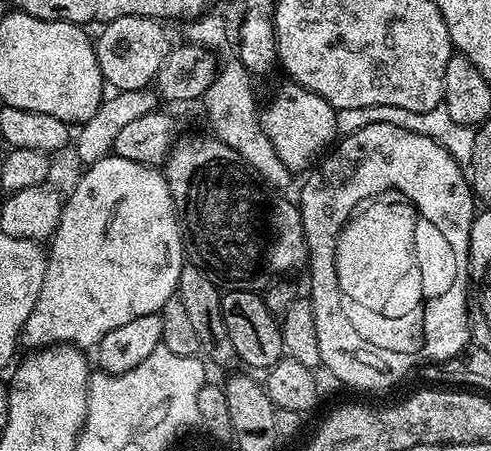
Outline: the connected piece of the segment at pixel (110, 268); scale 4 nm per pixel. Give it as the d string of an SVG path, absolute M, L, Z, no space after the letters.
M109 156L98 160L83 172L85 174L77 180L76 187L72 190L72 195L63 199L60 219L56 225L56 233L50 239L52 247L49 245L46 250L48 255L46 280L42 280L42 292L38 292L38 300L34 303L34 312L30 312L30 320L26 320L24 325L23 345L25 347L27 345L32 346L28 348L31 348L33 351L43 350L46 346L57 344L67 344L81 348L92 346L92 348L96 348L99 347L102 336L106 336L106 332L114 332L114 328L120 327L121 324L127 324L130 320L138 320L138 316L159 314L163 305L175 295L178 276L186 264L186 258L184 258L186 242L182 237L182 226L174 217L172 197L167 185L162 184L162 174L159 169L142 168L140 163L134 160Z

